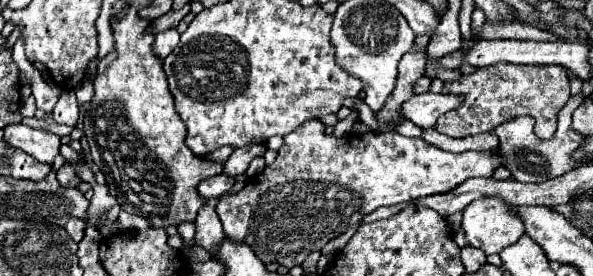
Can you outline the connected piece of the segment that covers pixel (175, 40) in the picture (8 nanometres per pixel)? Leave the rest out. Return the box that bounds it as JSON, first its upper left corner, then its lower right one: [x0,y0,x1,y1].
[155,28,179,58]

